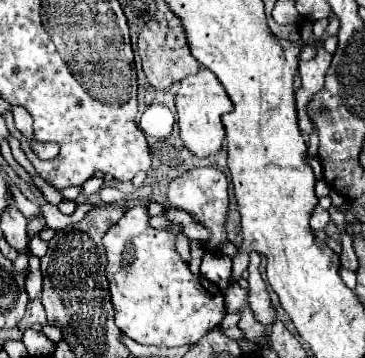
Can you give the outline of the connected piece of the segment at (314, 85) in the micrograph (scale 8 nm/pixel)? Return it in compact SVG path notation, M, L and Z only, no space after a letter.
M320 46L318 54L310 62L300 62L300 76L302 76L302 86L295 93L296 114L298 114L298 128L306 134L312 134L312 124L306 116L306 104L312 100L312 96L322 88L326 70L330 66L332 56Z

